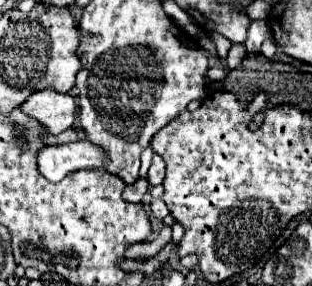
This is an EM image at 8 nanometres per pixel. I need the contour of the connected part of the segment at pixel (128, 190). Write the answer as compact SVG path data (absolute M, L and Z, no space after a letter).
M139 179L139 181L135 181L135 183L131 183L131 185L125 187L123 199L125 201L131 201L131 203L139 203L139 201L145 199L147 189L149 189L149 183L145 179Z

